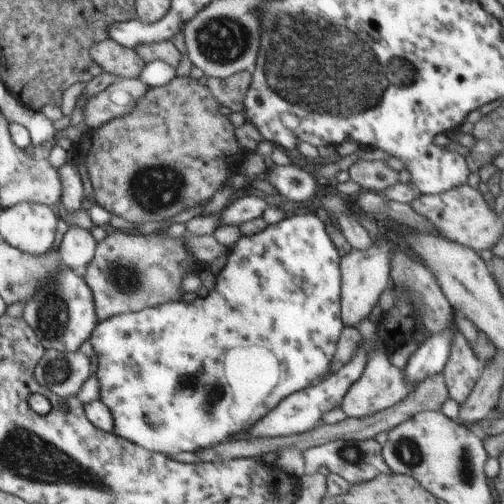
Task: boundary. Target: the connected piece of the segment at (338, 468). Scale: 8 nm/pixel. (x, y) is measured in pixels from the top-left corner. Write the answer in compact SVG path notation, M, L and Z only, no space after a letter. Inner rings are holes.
M338 439L307 448L303 452L303 457L305 460L306 475L313 475L321 466L326 466L331 473L341 476L351 486L372 480L379 474L394 474L383 459L383 446L375 439L365 441Z

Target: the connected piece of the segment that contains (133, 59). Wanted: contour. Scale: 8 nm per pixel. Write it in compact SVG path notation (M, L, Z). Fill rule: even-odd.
M106 38L92 50L92 58L95 59L104 72L113 74L117 80L138 79L145 62L134 50L120 46L114 39Z

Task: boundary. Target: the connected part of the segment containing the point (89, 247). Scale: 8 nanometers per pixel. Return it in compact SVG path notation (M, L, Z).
M76 225L69 227L59 247L60 261L66 268L84 278L87 266L95 255L97 242L91 231Z

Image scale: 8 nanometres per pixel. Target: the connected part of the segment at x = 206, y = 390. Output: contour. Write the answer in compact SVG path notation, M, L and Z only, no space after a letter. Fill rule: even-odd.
M299 212L286 215L285 219L278 223L271 224L263 231L255 235L242 236L236 243L236 247L229 254L228 263L216 277L216 288L210 292L206 298L198 298L192 304L180 300L180 302L164 303L162 306L155 306L140 312L116 315L100 321L90 335L89 341L94 349L94 361L98 363L96 376L99 384L99 399L110 408L116 422L112 434L128 438L130 442L144 446L146 450L152 452L162 452L162 454L174 454L174 452L193 452L201 448L207 448L214 444L226 441L226 438L234 432L246 431L259 421L266 413L272 409L288 395L302 391L310 385L321 383L326 377L331 376L331 362L337 349L337 342L342 329L345 327L341 319L341 272L339 269L341 256L334 246L332 239L328 236L325 224L320 221L316 214L302 215ZM254 346L254 356L256 364L260 366L250 366L252 360L248 362L244 356L246 348Z

